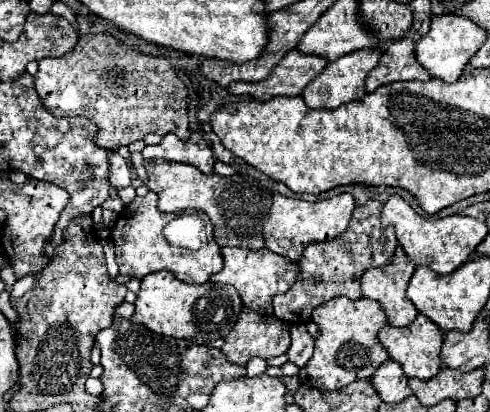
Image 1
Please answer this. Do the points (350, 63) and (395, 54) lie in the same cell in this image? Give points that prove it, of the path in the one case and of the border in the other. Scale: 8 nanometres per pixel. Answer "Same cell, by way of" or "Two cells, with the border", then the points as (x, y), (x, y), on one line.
Two cells, with the border (366, 93), (365, 80), (367, 74), (377, 66), (382, 53)

